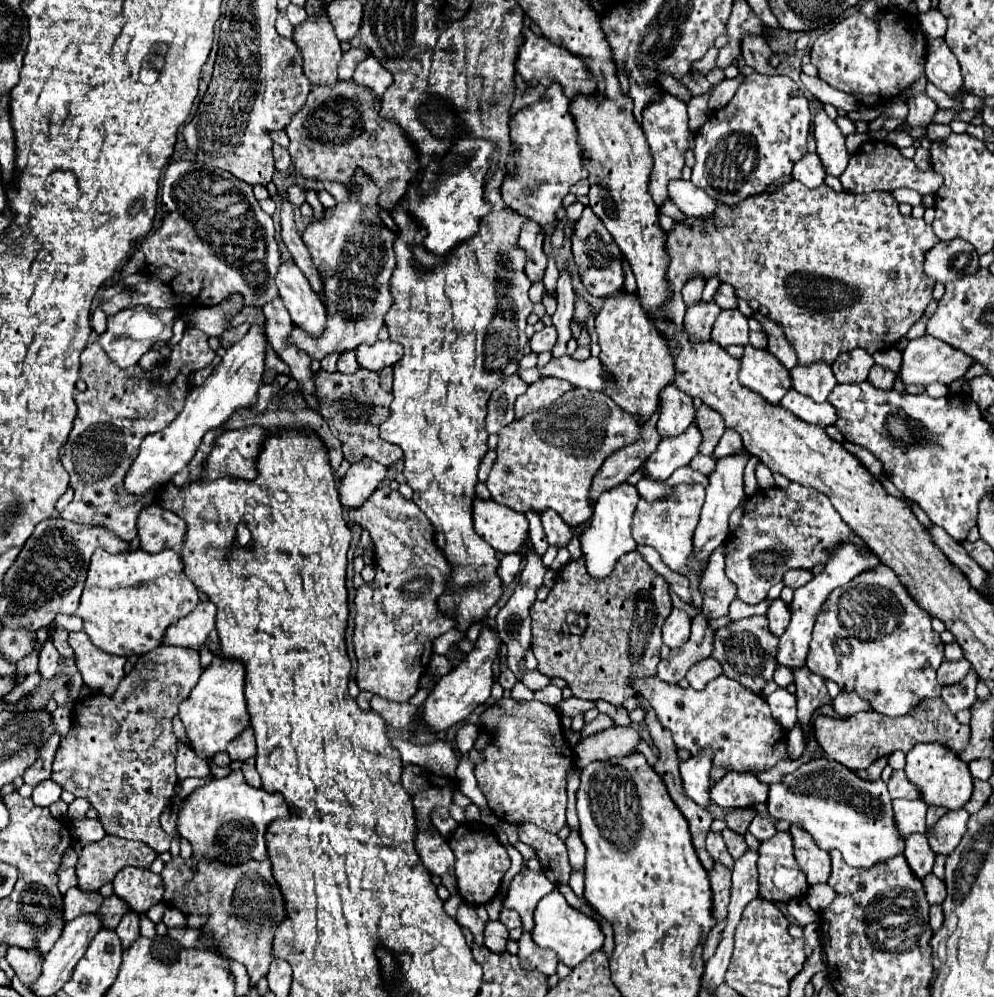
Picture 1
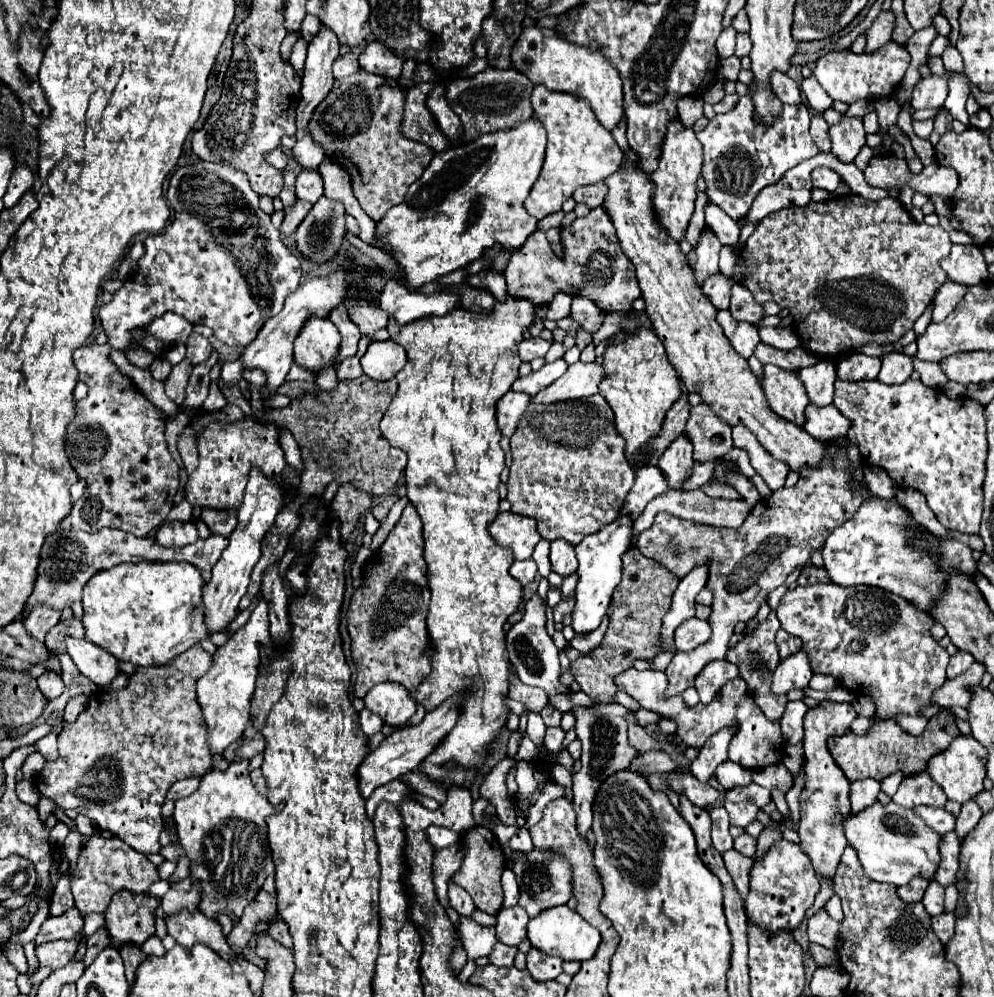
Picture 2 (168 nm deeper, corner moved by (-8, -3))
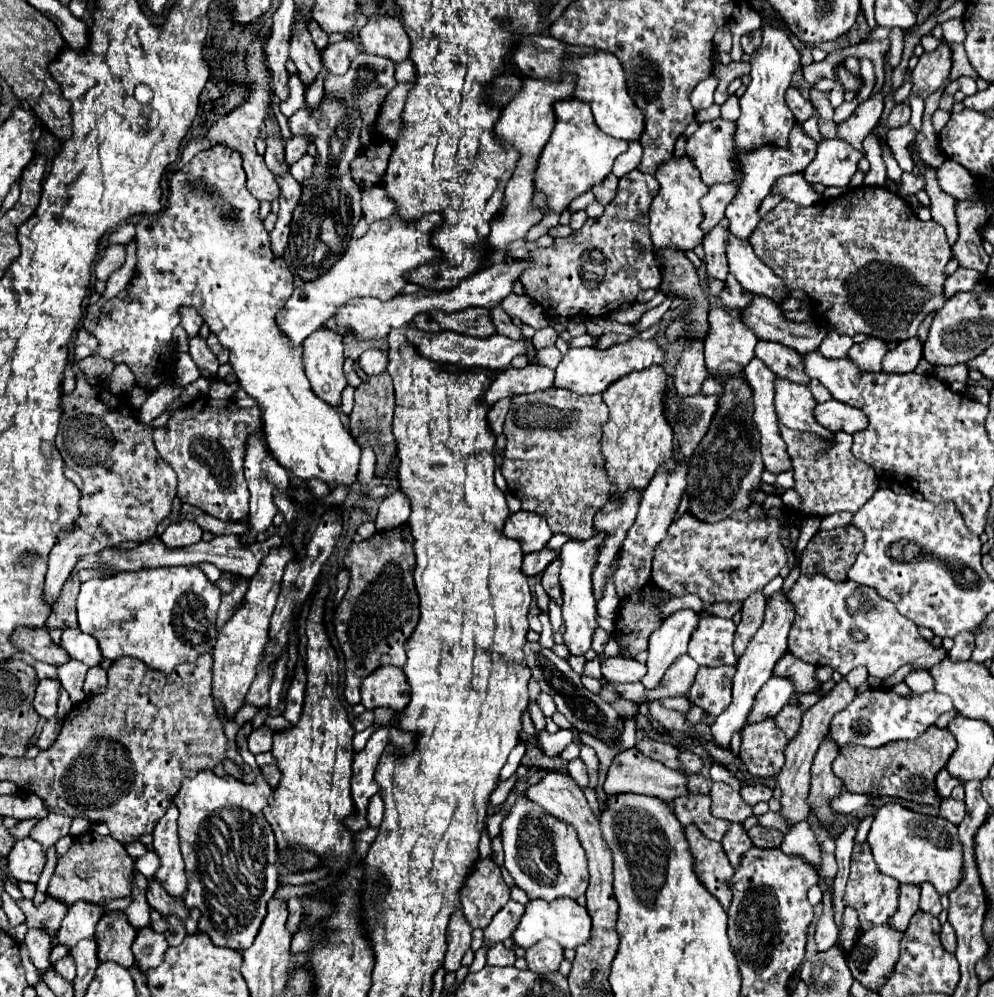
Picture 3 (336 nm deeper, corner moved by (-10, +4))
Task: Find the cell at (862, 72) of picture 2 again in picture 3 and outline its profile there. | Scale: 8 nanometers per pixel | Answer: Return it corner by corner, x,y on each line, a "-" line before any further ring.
838,64
838,68
836,68
836,82
842,84
844,90
852,90
852,92
858,92
864,86
862,76
848,72
844,64

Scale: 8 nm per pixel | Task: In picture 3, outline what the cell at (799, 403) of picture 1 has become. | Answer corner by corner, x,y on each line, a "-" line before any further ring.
836,400
818,404
818,406
814,408
814,418
816,418
824,428
828,428
830,432
844,430
844,432
854,434
854,432
864,430
864,428
868,426
868,418
866,418
858,408
840,404
840,402
836,402

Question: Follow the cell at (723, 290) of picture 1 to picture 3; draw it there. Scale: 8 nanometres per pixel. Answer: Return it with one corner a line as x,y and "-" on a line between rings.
752,294
752,302
740,312
740,320
760,338
786,344
800,354
814,352
826,338
826,330
818,328
814,322
790,322
782,316
780,306
766,296

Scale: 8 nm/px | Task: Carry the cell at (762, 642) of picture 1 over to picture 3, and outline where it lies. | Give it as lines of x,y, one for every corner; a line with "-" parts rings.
786,704
780,714
774,716
774,722
778,728
784,730
784,734
790,738
790,736
796,736
798,728
800,728
800,720
802,720
802,708
798,704

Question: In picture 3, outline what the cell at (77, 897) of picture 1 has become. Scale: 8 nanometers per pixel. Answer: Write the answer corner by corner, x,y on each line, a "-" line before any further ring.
32,928
32,930
28,930
24,944
30,950
34,966
38,970
46,972
50,968
50,960
48,960
50,954
48,952
52,950
52,936
50,936
48,928

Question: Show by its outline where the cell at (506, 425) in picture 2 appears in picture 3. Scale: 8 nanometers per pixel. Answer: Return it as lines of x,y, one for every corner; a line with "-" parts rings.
504,398
504,400
498,400
490,410
488,410
488,424
492,428
494,434
502,434
502,428
504,428
504,420
506,420
506,414
512,406
512,398

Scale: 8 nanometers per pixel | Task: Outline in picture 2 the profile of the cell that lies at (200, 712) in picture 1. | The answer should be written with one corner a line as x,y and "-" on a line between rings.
260,599
254,607
246,625
242,625
226,645
218,647
214,653
214,663
208,673
198,681
198,703
202,707
206,725
210,729
212,753
224,753
228,745
240,739
244,727
250,723
250,699
254,695
254,683
262,665
260,647
268,649
272,643
268,631
268,603

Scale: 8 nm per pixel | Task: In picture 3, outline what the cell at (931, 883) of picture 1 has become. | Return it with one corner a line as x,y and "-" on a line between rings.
920,884
920,890
922,890
920,910
938,916
942,912
942,904
940,904
940,894
936,892
936,888
932,884

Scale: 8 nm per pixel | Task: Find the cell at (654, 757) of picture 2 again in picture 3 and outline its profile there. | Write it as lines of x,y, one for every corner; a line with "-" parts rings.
682,750
678,760
682,762
684,768
688,768
688,772
700,772
700,768
702,768
702,760
696,754
692,754
690,750

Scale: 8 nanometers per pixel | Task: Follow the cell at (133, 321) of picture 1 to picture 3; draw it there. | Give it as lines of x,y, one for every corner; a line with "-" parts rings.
188,306
180,308
180,326
186,330
188,338
198,336
198,330
200,330
202,322
204,322
204,320
200,318
200,314
198,314
194,308
188,308

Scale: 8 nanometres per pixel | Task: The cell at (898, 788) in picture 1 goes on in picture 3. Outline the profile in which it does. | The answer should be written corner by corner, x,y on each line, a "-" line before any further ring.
942,768
942,770
938,772
938,776
936,776
936,792
938,792
940,798
950,798
952,788
958,786
958,784
960,784
960,780
952,778
944,768

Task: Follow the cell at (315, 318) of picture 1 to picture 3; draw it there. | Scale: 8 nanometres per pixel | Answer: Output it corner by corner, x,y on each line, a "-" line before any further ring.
320,326
312,332
304,344
304,370
312,384
316,396
320,396
330,406
340,404
340,392
346,386
346,378
342,372
344,366
344,346
342,334

